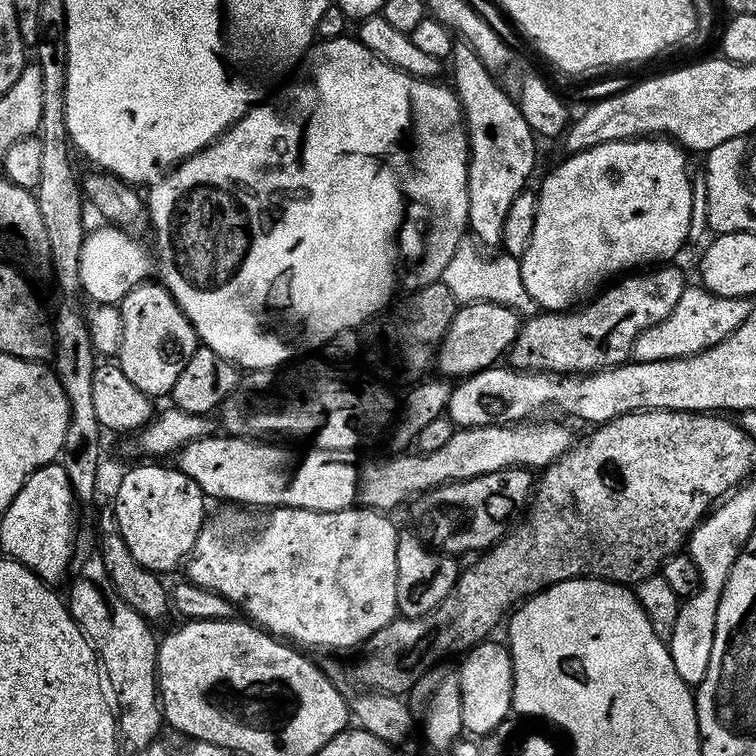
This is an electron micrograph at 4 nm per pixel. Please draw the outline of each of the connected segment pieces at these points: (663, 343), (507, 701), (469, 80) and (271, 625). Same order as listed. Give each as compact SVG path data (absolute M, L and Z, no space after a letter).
M703 286L685 287L682 298L678 298L678 306L660 324L650 326L638 337L632 347L632 356L638 360L673 360L679 356L690 356L694 352L705 352L710 346L722 342L739 324L754 310L751 299L737 298L734 296L715 296Z
M489 638L463 653L464 660L458 667L460 677L460 701L462 702L463 731L472 738L483 738L498 725L505 723L512 712L512 691L514 690L514 666L507 643L495 644Z
M460 42L452 49L451 87L460 99L464 126L468 129L468 227L481 245L499 245L502 226L514 198L529 187L528 179L536 168L538 136L526 124L517 101L500 84L495 75L482 66L482 58L467 44Z
M224 506L221 512L216 512L207 517L205 519L204 525L202 526L202 530L198 534L198 538L196 539L195 546L192 547L192 555L188 557L186 561L186 569L188 568L188 576L187 579L191 581L193 584L197 584L202 588L209 588L210 590L214 590L218 594L222 594L222 598L226 598L232 605L234 605L237 609L240 608L245 612L243 614L249 621L255 622L260 628L267 630L273 636L277 638L283 638L285 641L291 642L293 645L301 646L300 644L305 644L308 648L352 648L355 646L363 645L364 641L369 640L372 635L375 634L378 630L382 630L382 626L386 626L392 620L397 619L398 613L396 610L396 571L398 570L398 562L396 559L398 558L398 528L395 528L392 525L391 515L385 514L380 510L373 510L371 508L365 508L363 506L353 506L350 508L343 508L342 510L338 510L337 512L311 512L310 510L306 510L305 508L273 508L271 511L267 513L268 520L264 520L261 522L257 528L244 528L240 532L240 516L235 507L232 506Z

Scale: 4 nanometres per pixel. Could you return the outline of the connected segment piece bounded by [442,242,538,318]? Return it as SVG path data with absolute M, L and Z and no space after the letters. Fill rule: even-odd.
M461 242L454 250L450 262L446 262L446 270L442 283L454 294L454 298L461 305L466 304L501 304L512 308L521 317L527 318L537 315L538 305L526 286L522 286L520 261L517 257L507 254L500 256L483 256L481 245L476 242Z

